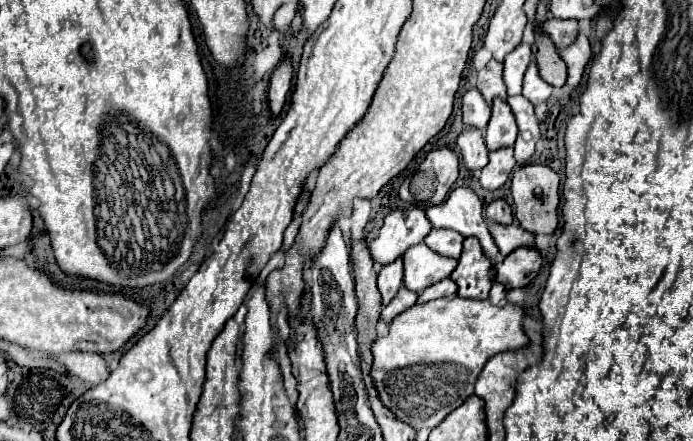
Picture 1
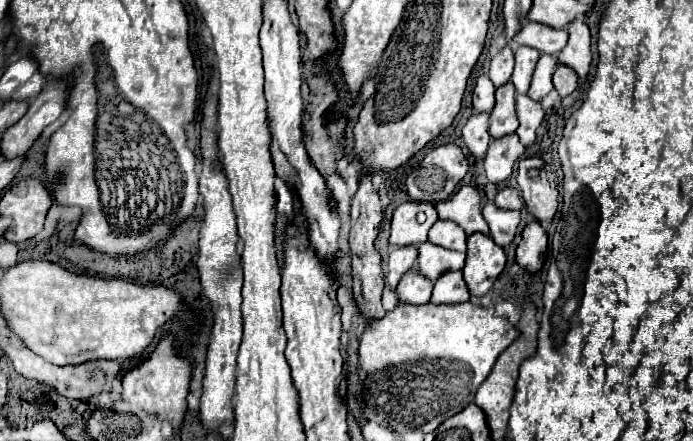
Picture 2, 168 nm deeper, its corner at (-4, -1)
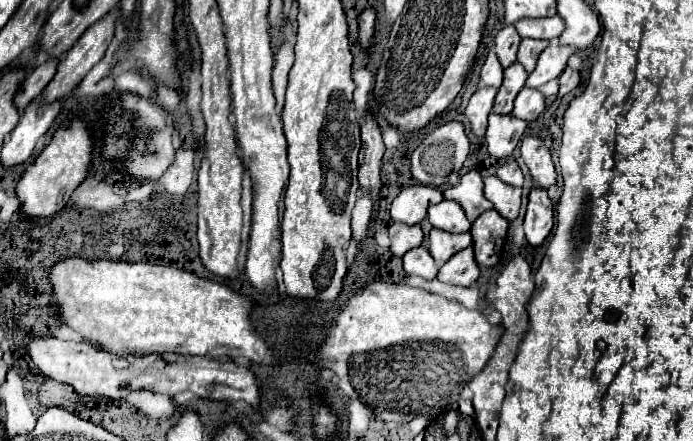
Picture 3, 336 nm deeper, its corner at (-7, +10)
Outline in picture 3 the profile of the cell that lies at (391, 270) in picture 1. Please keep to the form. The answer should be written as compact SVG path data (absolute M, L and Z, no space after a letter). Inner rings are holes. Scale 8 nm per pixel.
M391 223L389 225L389 237L391 237L391 255L395 257L403 257L409 249L419 247L423 241L423 231L419 225L407 227L401 223Z

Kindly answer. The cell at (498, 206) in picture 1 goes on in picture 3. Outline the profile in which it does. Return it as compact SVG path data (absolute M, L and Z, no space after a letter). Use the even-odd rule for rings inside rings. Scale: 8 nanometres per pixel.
M515 161L501 165L497 169L497 177L501 181L505 181L507 185L513 185L513 187L521 187L523 185L523 173L521 173L521 169L519 169L519 165Z

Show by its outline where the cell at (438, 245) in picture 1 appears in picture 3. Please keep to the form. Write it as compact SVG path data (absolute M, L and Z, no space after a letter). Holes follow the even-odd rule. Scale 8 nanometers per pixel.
M447 199L429 209L429 221L433 227L449 233L467 233L471 229L471 223L467 221L463 207L457 201Z

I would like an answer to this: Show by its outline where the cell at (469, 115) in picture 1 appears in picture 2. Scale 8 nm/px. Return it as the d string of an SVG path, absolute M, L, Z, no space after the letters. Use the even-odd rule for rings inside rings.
M482 74L476 82L476 88L474 88L474 110L476 112L492 112L494 108L494 84L490 82L490 78L486 74Z

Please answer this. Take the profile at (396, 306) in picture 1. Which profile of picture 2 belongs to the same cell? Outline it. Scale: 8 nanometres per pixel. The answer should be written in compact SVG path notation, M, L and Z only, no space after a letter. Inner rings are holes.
M410 268L398 282L398 296L400 302L406 304L426 304L430 302L432 288L434 288L432 280L424 278L416 268Z

